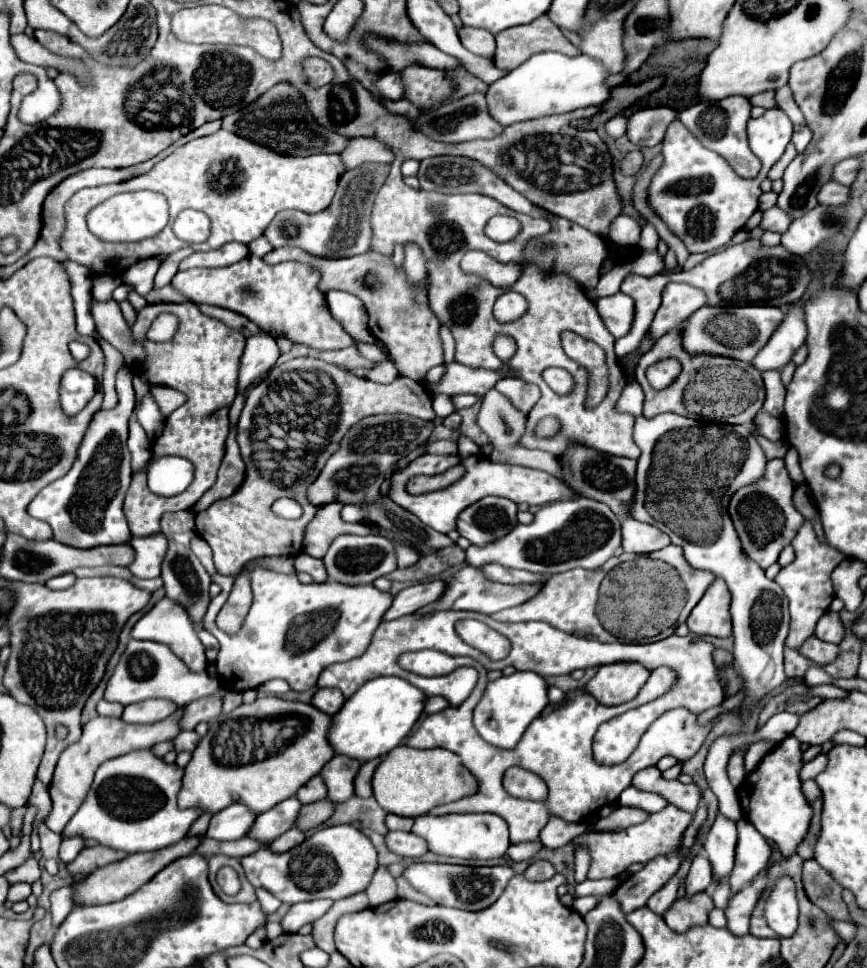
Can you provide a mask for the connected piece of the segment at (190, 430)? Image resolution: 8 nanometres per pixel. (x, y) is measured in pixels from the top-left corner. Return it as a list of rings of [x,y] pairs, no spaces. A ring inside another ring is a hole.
[[[193,302],[185,304],[147,304],[137,312],[137,320],[131,328],[133,336],[145,342],[147,362],[143,364],[143,374],[151,384],[171,386],[187,396],[187,402],[167,416],[165,430],[153,444],[153,456],[177,454],[187,458],[195,466],[193,484],[177,494],[175,498],[163,498],[149,490],[146,481],[147,466],[133,474],[128,488],[123,509],[133,536],[151,536],[161,532],[161,516],[167,512],[181,512],[195,506],[195,502],[213,486],[215,472],[221,464],[225,452],[225,438],[229,432],[229,408],[237,394],[237,376],[239,376],[239,360],[243,356],[246,338],[225,326],[223,322],[210,318],[199,312]],[[171,312],[179,319],[179,328],[171,342],[153,342],[147,340],[146,334],[151,322],[163,314]],[[195,314],[195,316],[183,316]]]

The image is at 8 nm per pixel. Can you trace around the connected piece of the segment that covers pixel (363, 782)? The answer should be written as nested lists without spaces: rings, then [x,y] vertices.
[[[375,758],[375,760],[369,760],[363,764],[363,768],[359,770],[359,776],[355,778],[355,794],[357,796],[371,796],[373,794],[373,788],[371,788],[371,778],[373,778],[373,772],[377,768],[381,760]]]

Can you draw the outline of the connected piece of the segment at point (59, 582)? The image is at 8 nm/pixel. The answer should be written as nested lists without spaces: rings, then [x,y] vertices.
[[[67,574],[67,576],[59,576],[59,578],[53,578],[51,582],[47,582],[49,588],[53,590],[65,590],[65,588],[71,588],[71,584],[75,584],[75,574]]]

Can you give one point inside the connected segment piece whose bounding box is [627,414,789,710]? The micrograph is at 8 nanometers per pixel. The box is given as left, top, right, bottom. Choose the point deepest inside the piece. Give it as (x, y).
(687, 472)

